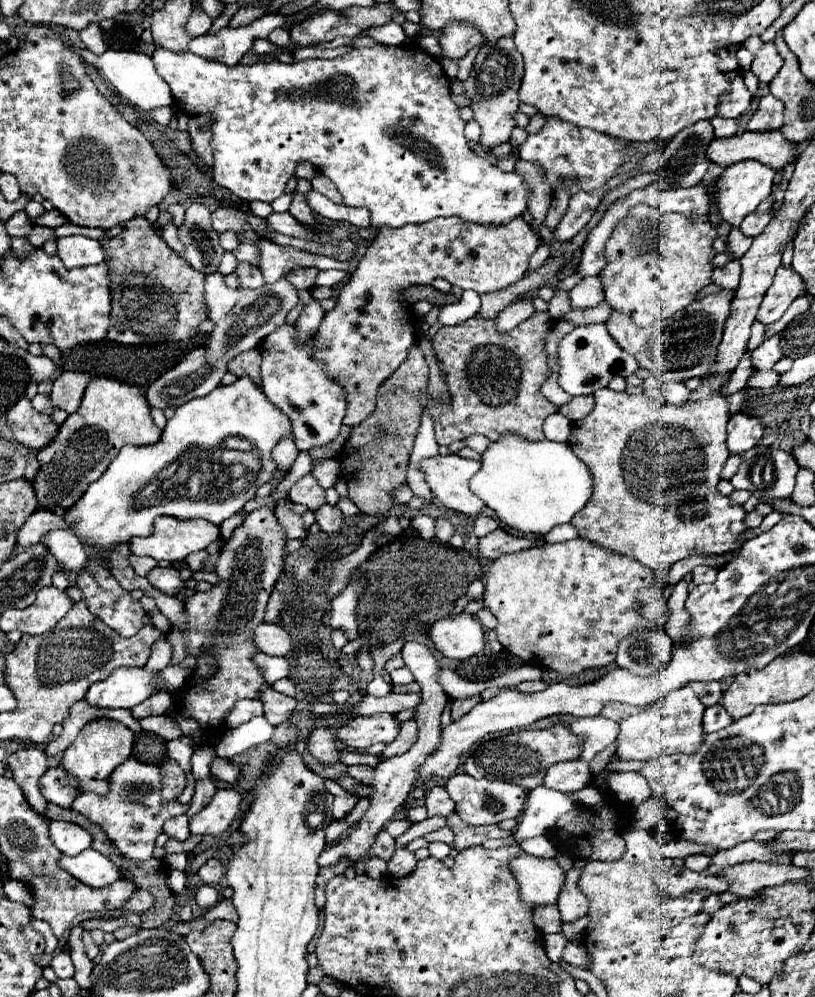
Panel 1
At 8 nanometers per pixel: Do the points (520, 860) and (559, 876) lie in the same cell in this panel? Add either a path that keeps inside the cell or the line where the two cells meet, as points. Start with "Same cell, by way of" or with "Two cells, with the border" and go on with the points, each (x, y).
Same cell, by way of (540, 873)

